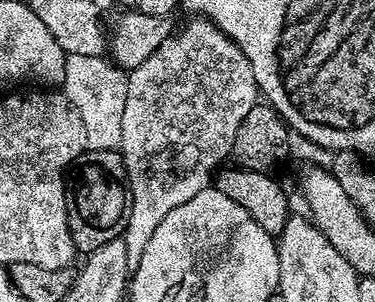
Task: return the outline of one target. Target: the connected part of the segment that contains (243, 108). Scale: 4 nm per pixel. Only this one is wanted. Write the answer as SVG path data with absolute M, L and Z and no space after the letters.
M194 17L166 40L140 65L129 72L128 97L124 100L124 121L120 124L122 160L132 193L132 213L121 234L128 251L128 265L133 269L144 257L152 233L176 205L192 201L196 193L211 186L216 172L231 158L240 121L260 101L258 82L248 57L217 25L205 17Z

